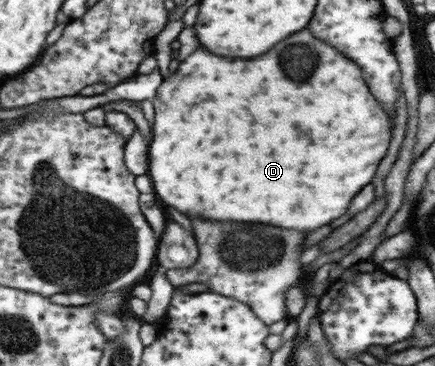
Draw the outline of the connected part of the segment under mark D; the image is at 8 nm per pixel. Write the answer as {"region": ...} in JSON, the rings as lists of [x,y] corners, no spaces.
{"region":[[[307,29],[305,33],[297,33],[297,37],[289,37],[289,41],[281,41],[273,53],[265,53],[265,57],[241,59],[231,61],[225,57],[215,57],[207,51],[195,51],[179,64],[179,69],[165,77],[157,90],[157,95],[151,99],[155,110],[153,135],[148,149],[148,175],[154,183],[153,196],[162,203],[169,203],[169,207],[177,209],[179,213],[187,215],[189,219],[205,219],[207,221],[237,221],[237,223],[265,223],[283,229],[293,229],[299,233],[311,233],[323,225],[329,225],[333,219],[343,215],[351,203],[351,199],[371,183],[379,161],[385,157],[391,133],[389,124],[391,119],[385,115],[385,109],[379,107],[381,101],[373,99],[363,79],[363,69],[355,65],[355,61],[343,57],[337,49],[325,45],[323,41],[315,39]]]}

